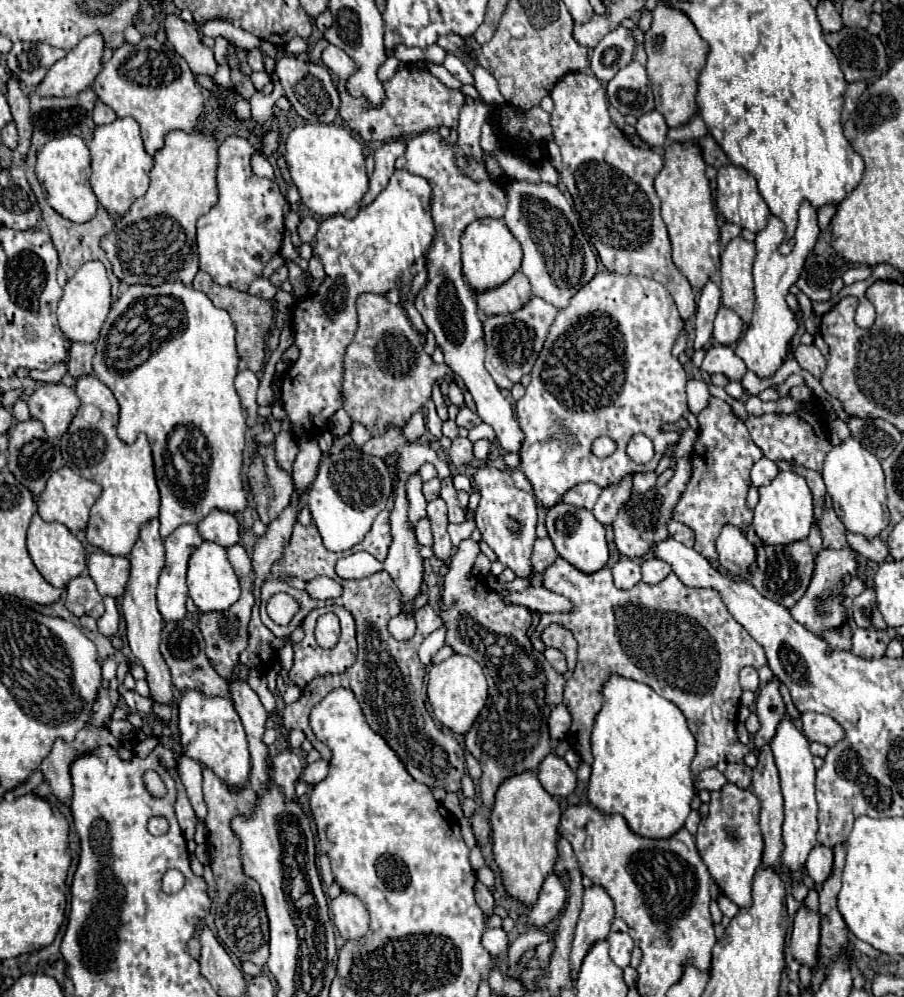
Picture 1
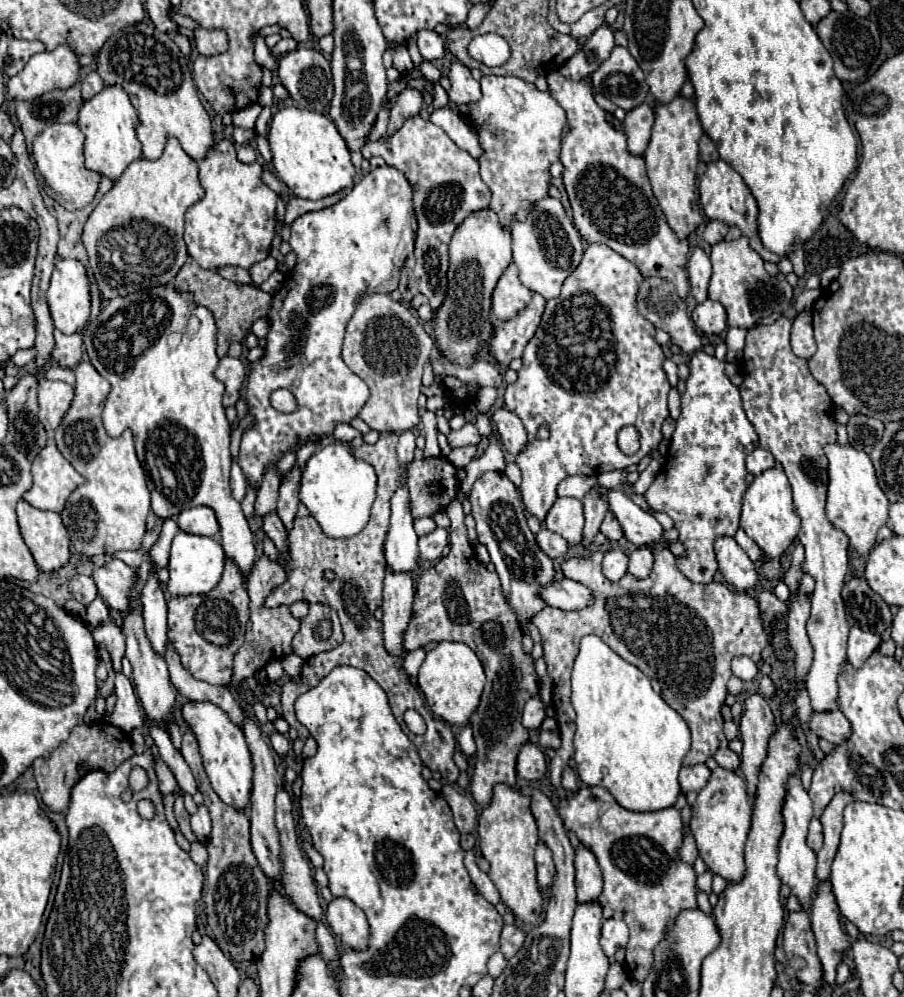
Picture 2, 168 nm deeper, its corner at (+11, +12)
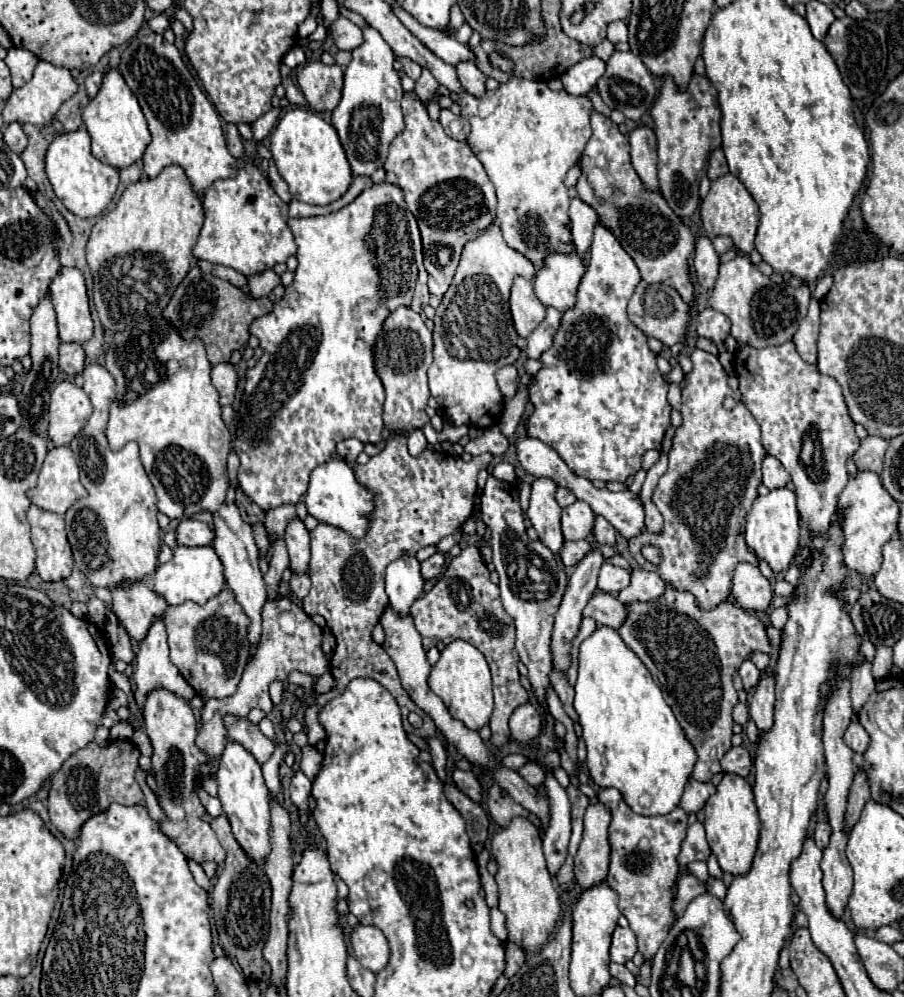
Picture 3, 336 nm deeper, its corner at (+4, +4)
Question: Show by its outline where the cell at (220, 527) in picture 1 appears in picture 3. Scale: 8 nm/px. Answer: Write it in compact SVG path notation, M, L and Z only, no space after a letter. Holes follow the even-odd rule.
M183 518L177 526L177 542L181 546L209 546L213 538L215 532L207 522Z

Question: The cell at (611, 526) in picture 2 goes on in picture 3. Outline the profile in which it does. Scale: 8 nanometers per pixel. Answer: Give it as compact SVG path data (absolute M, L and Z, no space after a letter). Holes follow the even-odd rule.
M597 518L595 520L595 528L593 528L593 536L601 542L601 544L615 544L615 538L617 538L617 532L615 528L605 520L605 518Z

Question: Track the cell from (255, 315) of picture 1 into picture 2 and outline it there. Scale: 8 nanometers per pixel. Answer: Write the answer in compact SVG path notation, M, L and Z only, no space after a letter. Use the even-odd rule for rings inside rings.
M188 258L186 264L180 268L180 272L176 274L174 288L180 292L192 294L192 300L196 306L206 306L212 312L216 326L218 326L218 356L220 358L226 356L230 342L244 340L244 336L250 332L252 322L264 318L272 302L272 295L260 290L258 286L254 286L254 284L244 286L244 284L224 280L218 272L200 268L192 258Z

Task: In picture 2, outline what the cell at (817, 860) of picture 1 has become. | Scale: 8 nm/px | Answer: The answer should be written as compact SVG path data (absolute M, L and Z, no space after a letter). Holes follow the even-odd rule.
M812 818L812 822L810 822L810 832L808 832L808 846L810 846L814 852L820 852L822 842L824 842L822 824L820 824L818 818Z

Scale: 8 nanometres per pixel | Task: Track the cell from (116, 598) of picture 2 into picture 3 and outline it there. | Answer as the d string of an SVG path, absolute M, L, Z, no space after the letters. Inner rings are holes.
M143 580L123 582L111 592L111 610L133 640L143 640L153 618L163 616L163 612L167 610L167 602L155 590L147 588Z

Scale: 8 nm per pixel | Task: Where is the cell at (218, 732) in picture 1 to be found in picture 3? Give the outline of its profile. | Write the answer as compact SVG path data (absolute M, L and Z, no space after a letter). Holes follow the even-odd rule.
M227 740L225 750L221 754L221 764L217 770L217 784L219 784L219 800L223 806L225 816L231 822L233 836L241 844L241 848L253 858L255 862L263 862L263 858L269 854L269 790L265 786L261 766L245 750L239 742Z

